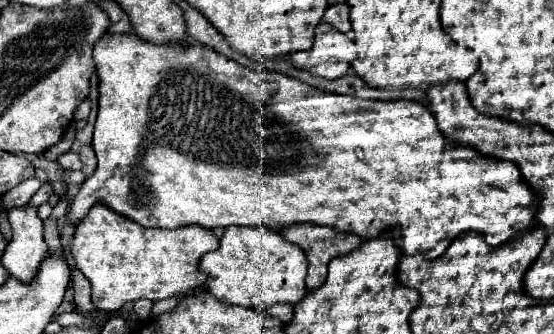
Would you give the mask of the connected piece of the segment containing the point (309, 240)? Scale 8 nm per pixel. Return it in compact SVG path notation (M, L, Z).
M316 224L286 226L280 230L280 234L288 242L304 248L304 254L308 256L308 276L306 276L308 290L318 288L326 280L326 268L332 258L352 252L362 242L362 238L356 234L348 232L340 234L328 226Z

